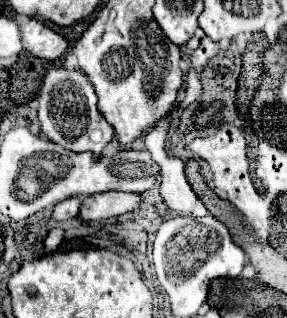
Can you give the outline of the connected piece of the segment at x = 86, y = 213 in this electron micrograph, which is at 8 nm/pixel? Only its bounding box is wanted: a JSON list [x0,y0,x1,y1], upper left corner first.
[80,192,142,220]

